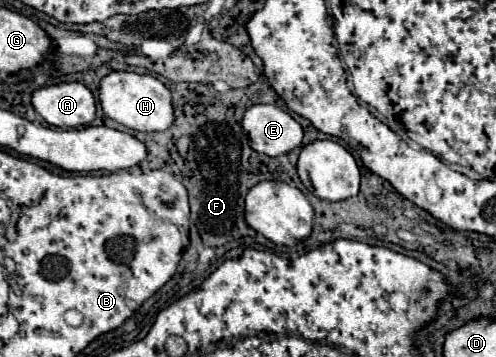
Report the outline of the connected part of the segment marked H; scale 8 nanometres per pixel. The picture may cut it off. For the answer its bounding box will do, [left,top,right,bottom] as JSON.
[99,72,173,132]

